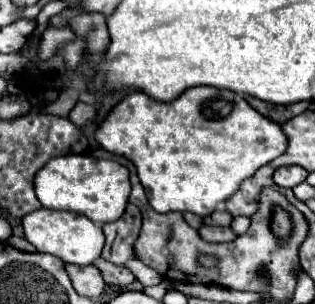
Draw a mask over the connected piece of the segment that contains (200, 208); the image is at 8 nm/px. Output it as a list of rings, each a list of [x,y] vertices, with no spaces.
[[[196,86],[196,88],[192,88],[192,90],[186,90],[184,94],[180,94],[180,96],[178,96],[176,100],[172,100],[172,102],[156,102],[156,100],[152,100],[148,94],[144,94],[144,92],[132,92],[132,94],[128,94],[124,100],[120,100],[120,104],[116,104],[116,106],[108,112],[106,120],[96,128],[94,138],[96,138],[96,142],[98,142],[102,148],[106,148],[106,150],[112,152],[112,154],[120,154],[120,156],[128,158],[128,160],[136,166],[138,178],[140,178],[140,182],[142,182],[142,186],[144,186],[144,190],[146,190],[146,194],[148,194],[150,206],[152,206],[156,212],[162,212],[162,214],[166,214],[166,212],[194,212],[194,214],[198,214],[198,216],[208,216],[208,214],[212,214],[226,198],[230,198],[230,196],[238,190],[238,186],[240,186],[240,182],[242,182],[244,178],[252,176],[260,166],[268,164],[270,160],[274,160],[276,156],[280,156],[280,154],[286,150],[284,132],[282,132],[280,126],[276,126],[276,122],[272,122],[272,120],[264,118],[262,114],[258,114],[256,110],[252,110],[252,106],[248,106],[248,102],[246,102],[240,94],[232,94],[230,90],[228,90],[228,102],[226,102],[226,90],[212,88],[212,86]]]

